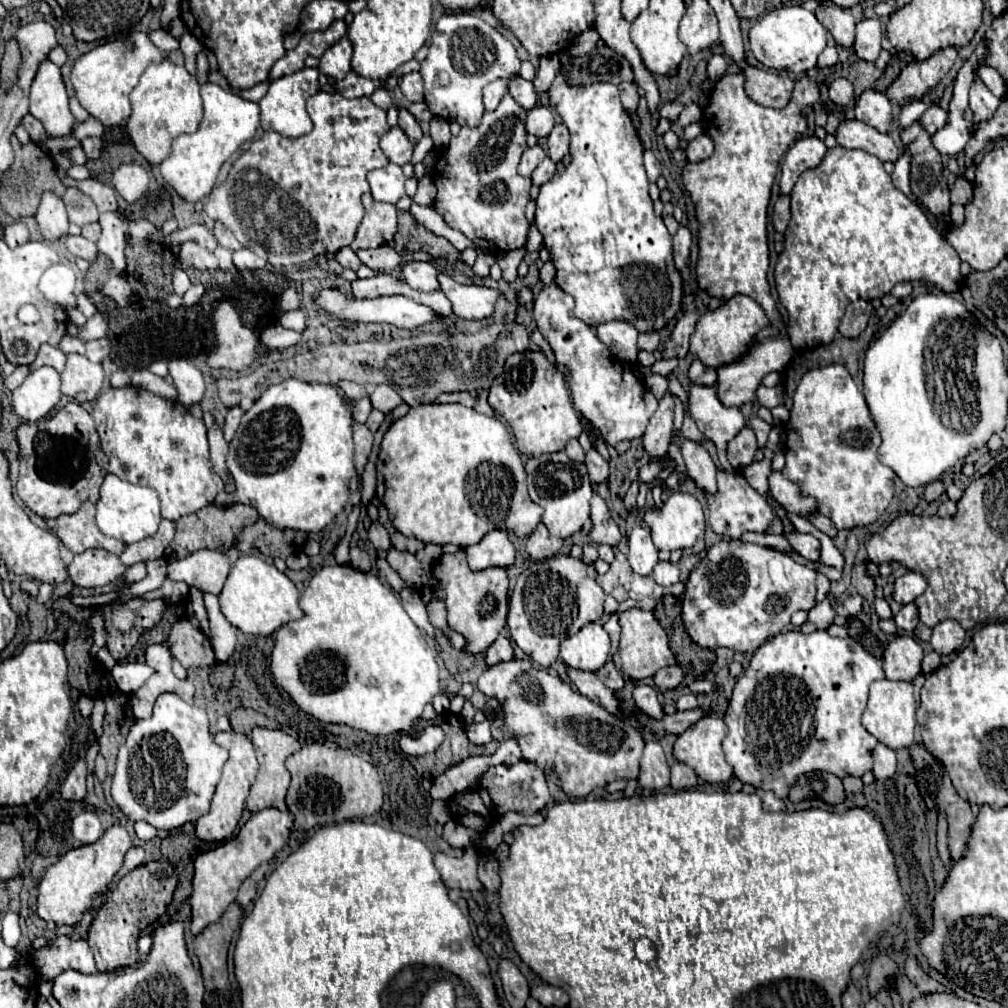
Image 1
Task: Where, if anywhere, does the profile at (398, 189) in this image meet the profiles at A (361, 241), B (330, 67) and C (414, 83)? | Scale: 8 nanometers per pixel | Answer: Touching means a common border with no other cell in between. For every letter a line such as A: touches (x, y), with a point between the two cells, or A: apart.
A: touches (379, 200)
B: apart
C: apart

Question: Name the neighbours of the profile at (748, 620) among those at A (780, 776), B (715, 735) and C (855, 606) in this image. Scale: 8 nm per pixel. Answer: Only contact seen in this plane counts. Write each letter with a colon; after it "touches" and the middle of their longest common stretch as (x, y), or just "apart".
A: touches (768, 639)
B: apart
C: apart

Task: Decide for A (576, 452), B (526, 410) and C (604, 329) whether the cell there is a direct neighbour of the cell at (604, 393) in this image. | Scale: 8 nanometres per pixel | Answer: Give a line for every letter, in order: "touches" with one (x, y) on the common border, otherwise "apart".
A: apart
B: touches (571, 398)
C: touches (609, 348)

